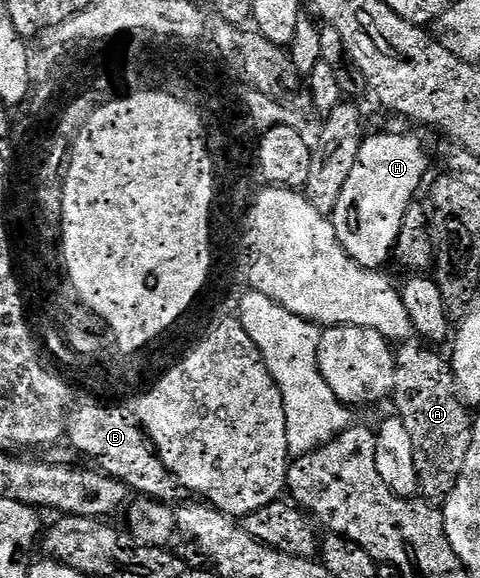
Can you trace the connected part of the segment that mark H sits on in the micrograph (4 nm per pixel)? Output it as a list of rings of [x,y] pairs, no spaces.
[[[378,132],[375,136],[367,135],[360,146],[360,154],[356,154],[356,166],[352,166],[352,174],[348,174],[348,182],[344,182],[344,190],[340,190],[340,202],[336,202],[332,219],[336,238],[340,238],[340,246],[362,268],[378,270],[390,256],[394,243],[403,235],[402,219],[406,217],[410,205],[415,203],[418,187],[426,176],[426,167],[430,160],[426,157],[426,148],[418,136],[410,132]]]

